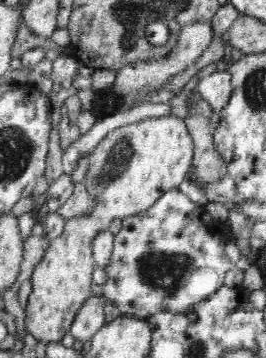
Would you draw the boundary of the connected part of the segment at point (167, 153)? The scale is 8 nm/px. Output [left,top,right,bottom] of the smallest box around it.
[25,114,194,342]

